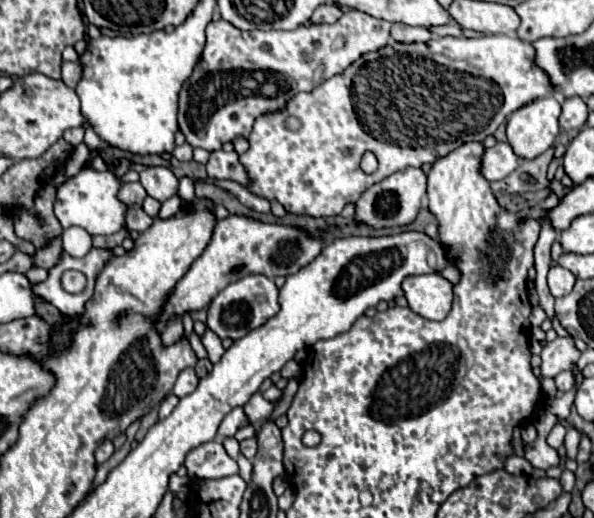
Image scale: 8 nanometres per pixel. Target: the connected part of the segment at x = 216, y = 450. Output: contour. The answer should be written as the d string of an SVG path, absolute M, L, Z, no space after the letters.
M212 440L206 442L186 454L184 466L188 470L190 478L206 478L206 480L218 480L224 476L238 474L238 464L226 450L222 450L222 444Z

